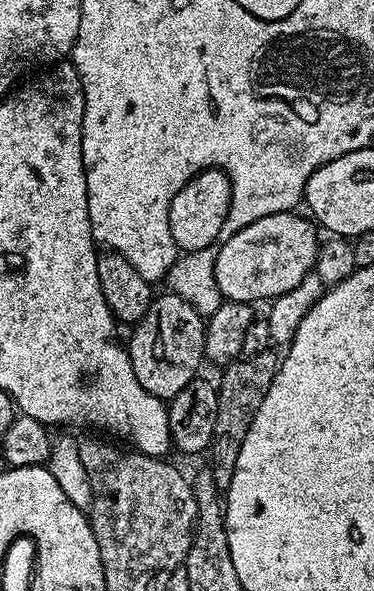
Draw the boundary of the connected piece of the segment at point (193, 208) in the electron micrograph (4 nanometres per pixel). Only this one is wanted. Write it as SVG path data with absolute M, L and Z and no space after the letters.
M203 169L202 172L195 173L186 187L174 195L174 203L170 203L170 235L173 246L177 250L182 249L180 251L185 254L211 250L221 240L220 233L225 232L231 195L232 184L221 169Z

